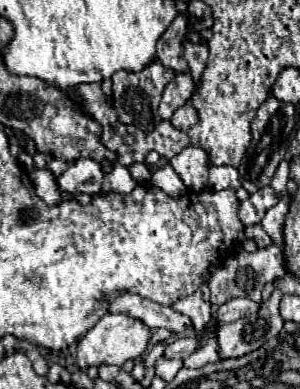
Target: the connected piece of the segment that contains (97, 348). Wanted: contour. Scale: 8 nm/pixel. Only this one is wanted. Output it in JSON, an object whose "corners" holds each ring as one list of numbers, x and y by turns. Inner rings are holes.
{"corners":[[104,314,94,328,90,328,80,340,78,340,78,352,76,352,76,362,82,370,90,366,102,366,102,364,114,364,122,366,130,358,140,358,150,340,150,328,144,328,140,320,132,320,130,316,124,314]]}

